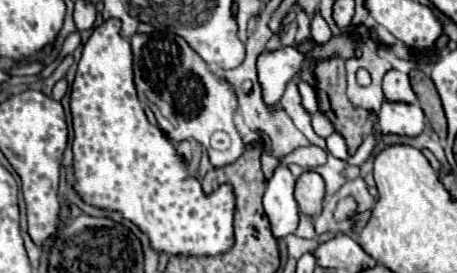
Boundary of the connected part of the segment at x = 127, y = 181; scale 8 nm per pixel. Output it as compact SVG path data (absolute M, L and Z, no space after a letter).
M110 18L98 28L84 44L82 58L78 62L76 80L70 94L72 122L74 122L74 174L78 194L94 206L118 210L124 218L132 220L142 232L150 236L150 244L174 254L194 254L194 256L214 256L222 254L232 246L232 214L234 214L234 194L228 184L206 196L202 192L200 180L186 172L186 164L178 158L176 148L158 126L146 120L144 108L138 100L134 74L132 74L132 48L126 38L120 36L120 20Z

